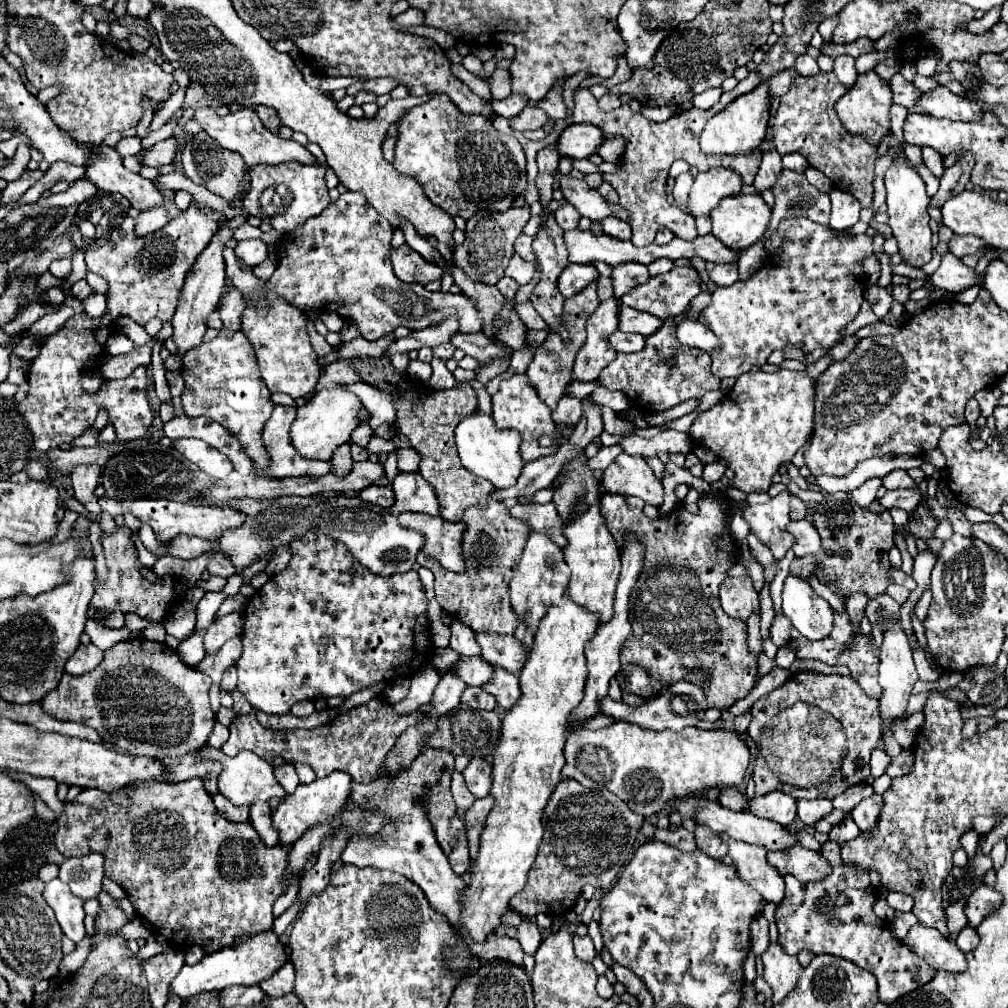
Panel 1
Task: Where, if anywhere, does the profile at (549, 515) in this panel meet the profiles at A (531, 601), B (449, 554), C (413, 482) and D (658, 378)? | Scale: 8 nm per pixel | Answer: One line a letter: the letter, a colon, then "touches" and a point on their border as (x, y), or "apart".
A: touches (548, 537)
B: apart
C: apart
D: apart

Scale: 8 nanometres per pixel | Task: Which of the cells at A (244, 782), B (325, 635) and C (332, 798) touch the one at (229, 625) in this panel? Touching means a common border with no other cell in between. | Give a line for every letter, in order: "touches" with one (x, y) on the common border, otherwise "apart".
A: apart
B: touches (243, 624)
C: apart

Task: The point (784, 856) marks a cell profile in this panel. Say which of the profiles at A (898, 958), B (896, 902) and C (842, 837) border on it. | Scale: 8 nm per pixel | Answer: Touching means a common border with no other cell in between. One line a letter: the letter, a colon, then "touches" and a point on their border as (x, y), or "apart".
A: touches (816, 880)
B: apart
C: apart

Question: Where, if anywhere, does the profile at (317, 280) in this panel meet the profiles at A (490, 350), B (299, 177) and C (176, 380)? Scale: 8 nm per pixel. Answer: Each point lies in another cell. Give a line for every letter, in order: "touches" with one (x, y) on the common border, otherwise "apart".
A: touches (469, 333)
B: touches (307, 219)
C: apart

